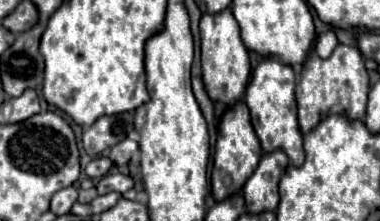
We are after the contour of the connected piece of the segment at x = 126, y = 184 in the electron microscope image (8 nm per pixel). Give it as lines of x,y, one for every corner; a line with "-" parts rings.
109,173
105,175
99,183
97,183
97,191
99,195
105,195
105,193
111,193
111,191
119,191
119,193
125,193
133,187
133,179
129,175
123,175
123,173

